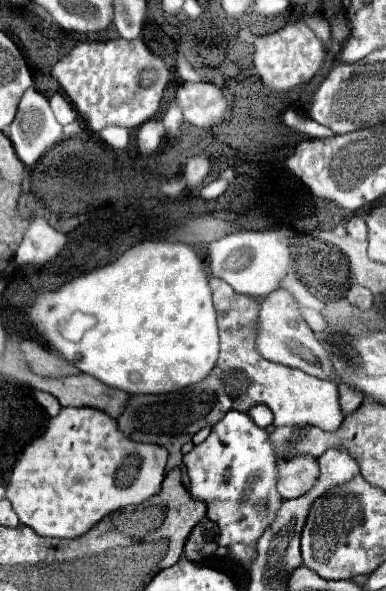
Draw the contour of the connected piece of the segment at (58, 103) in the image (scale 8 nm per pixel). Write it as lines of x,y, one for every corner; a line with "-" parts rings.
53,94
49,102
51,102
51,110
59,124
65,126
65,124
73,122
73,106
69,104
69,100
65,100
63,94

